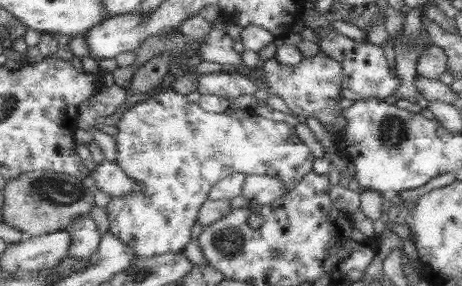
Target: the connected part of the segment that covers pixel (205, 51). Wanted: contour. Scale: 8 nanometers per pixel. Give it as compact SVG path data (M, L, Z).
M212 30L204 42L200 42L200 61L232 65L233 68L242 63L242 56L234 50L234 40L226 31Z

